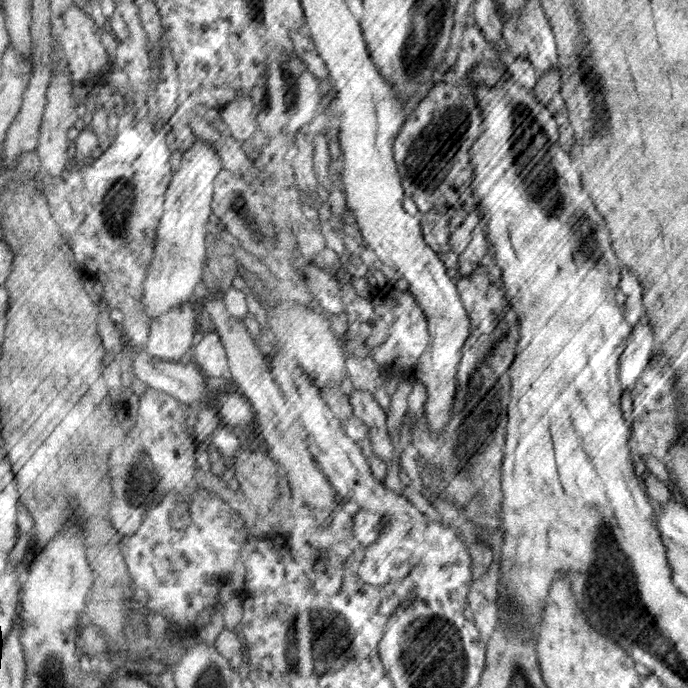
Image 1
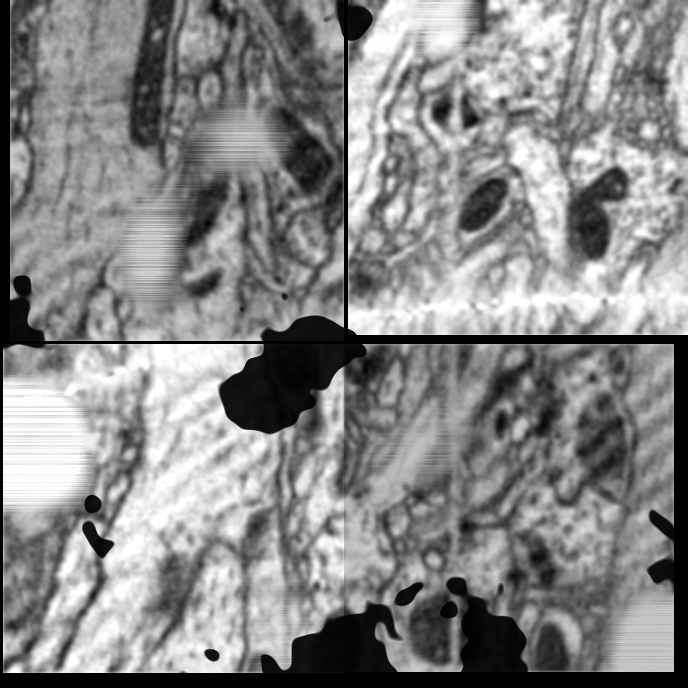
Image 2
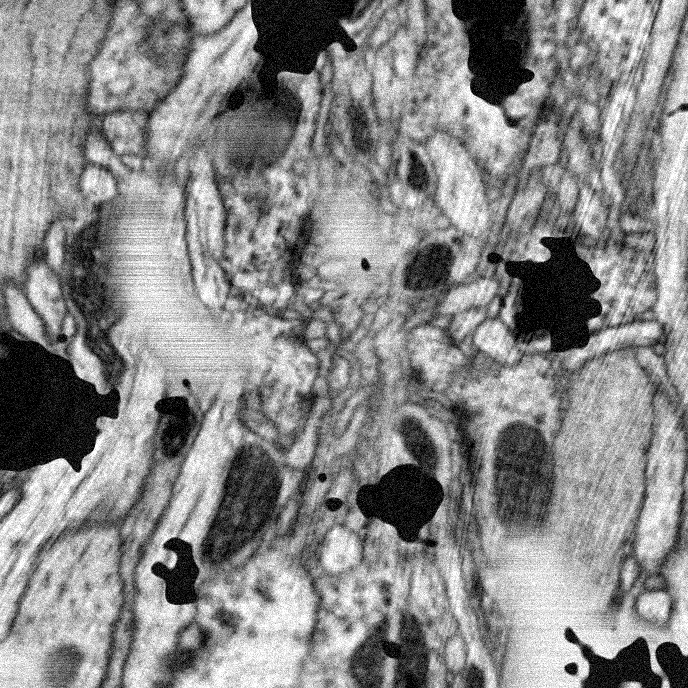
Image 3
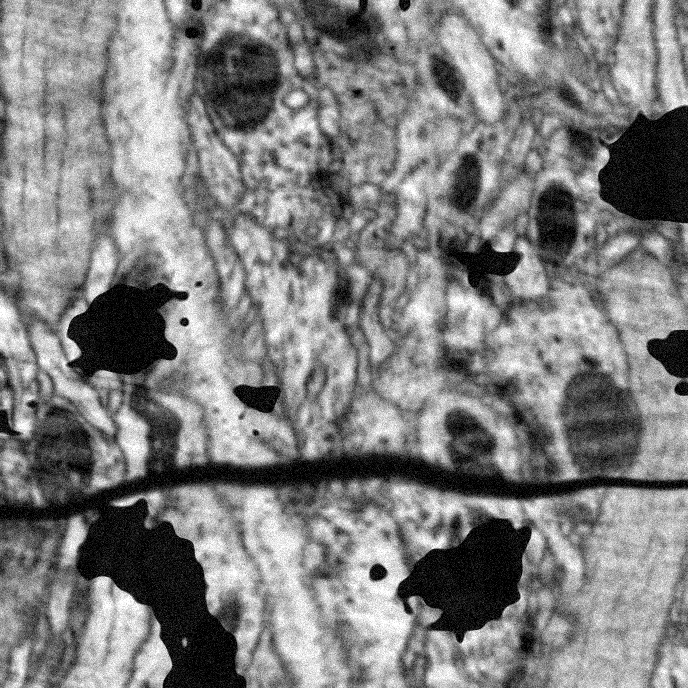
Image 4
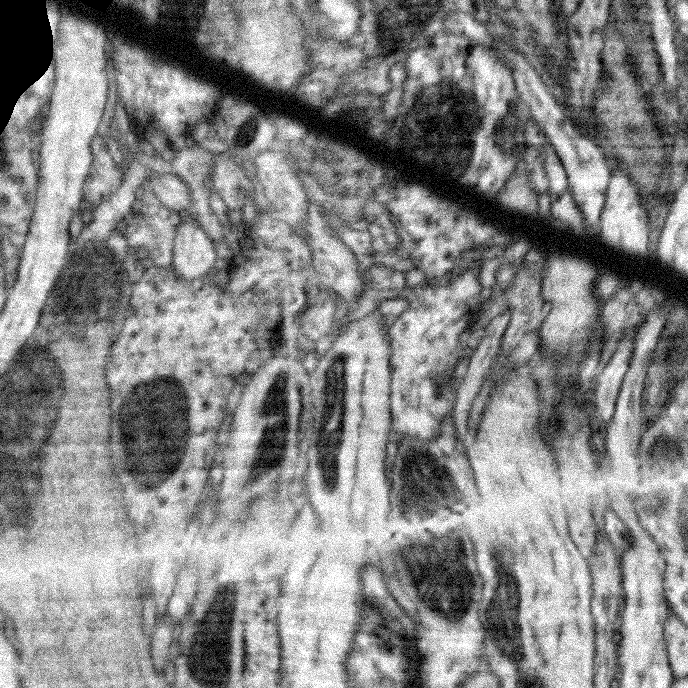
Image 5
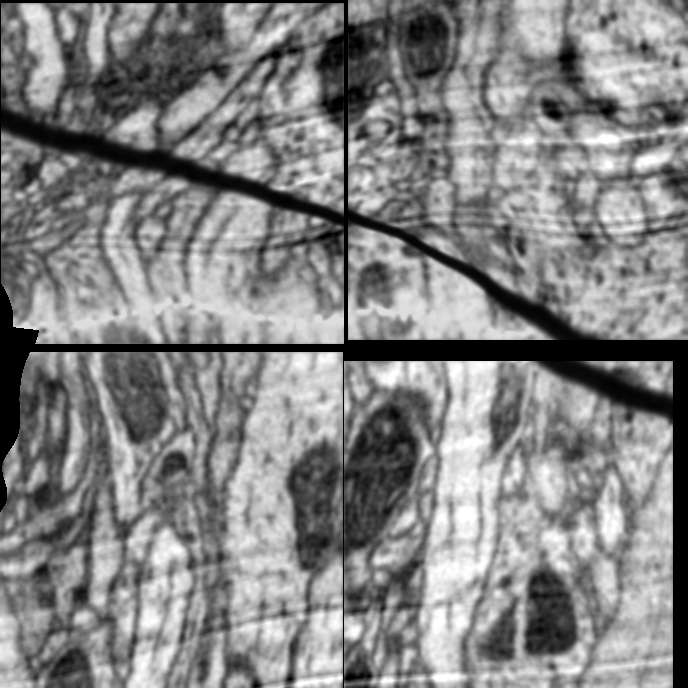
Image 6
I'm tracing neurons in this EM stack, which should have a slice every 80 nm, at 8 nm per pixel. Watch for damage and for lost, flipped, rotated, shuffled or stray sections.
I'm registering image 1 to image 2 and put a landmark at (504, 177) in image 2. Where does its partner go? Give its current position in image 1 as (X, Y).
(231, 187)

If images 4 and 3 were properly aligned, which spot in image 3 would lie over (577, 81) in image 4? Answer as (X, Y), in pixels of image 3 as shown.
(574, 183)

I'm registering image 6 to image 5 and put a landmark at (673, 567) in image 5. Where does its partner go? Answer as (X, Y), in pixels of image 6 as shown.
(132, 488)

